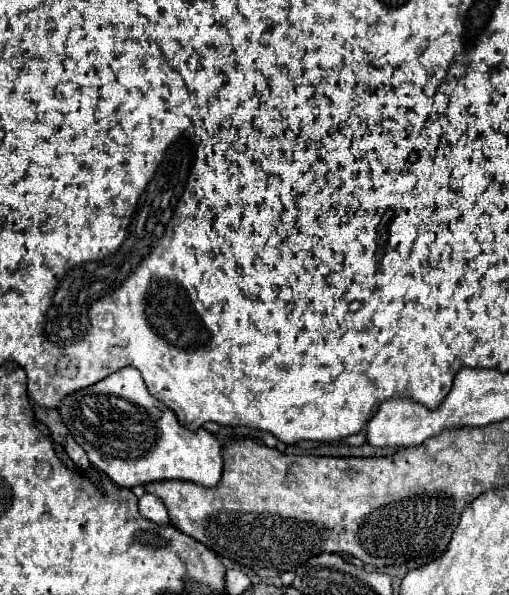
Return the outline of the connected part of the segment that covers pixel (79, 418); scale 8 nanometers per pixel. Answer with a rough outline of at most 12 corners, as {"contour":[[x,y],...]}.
{"contour":[[123,368],[65,398],[89,462],[117,486],[215,488],[221,442],[191,432]]}

